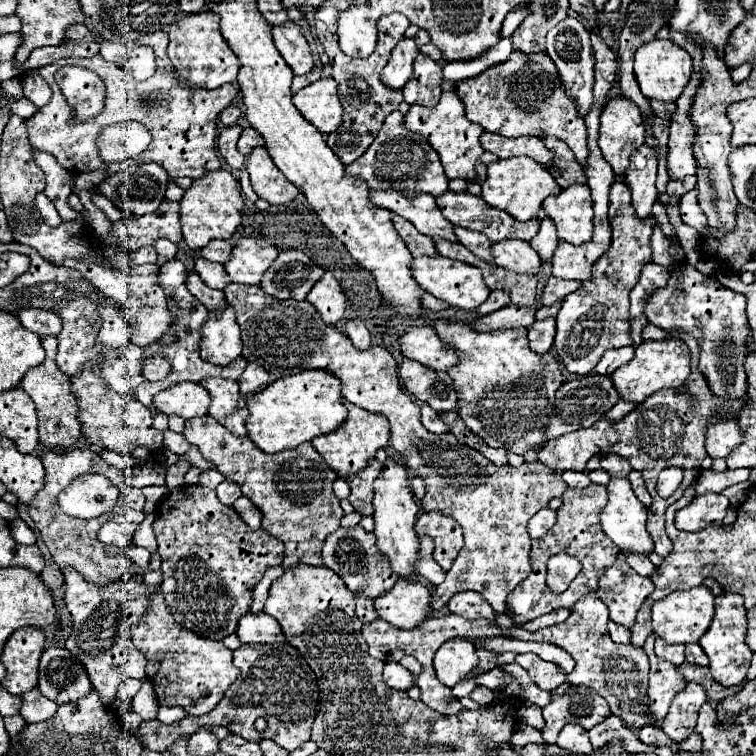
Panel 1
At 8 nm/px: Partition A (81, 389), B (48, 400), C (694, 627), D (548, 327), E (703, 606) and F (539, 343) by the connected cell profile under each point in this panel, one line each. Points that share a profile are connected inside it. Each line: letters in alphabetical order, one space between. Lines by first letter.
A
B
C E
D F

